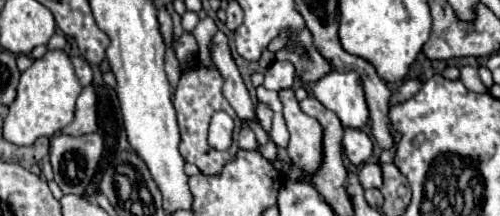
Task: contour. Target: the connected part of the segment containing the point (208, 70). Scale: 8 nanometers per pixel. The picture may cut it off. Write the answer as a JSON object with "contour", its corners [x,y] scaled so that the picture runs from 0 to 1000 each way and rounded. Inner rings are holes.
{"contour":[[[426,292],[418,310],[406,301],[386,301],[378,319],[370,319],[362,338],[358,394],[350,412],[350,449],[346,449],[346,486],[354,514],[354,560],[358,560],[358,616],[362,616],[362,718],[374,755],[386,755],[398,773],[398,792],[406,810],[438,810],[442,782],[450,773],[450,755],[466,745],[478,671],[474,671],[474,625],[482,606],[482,551],[474,551],[470,514],[462,505],[458,468],[446,449],[446,366],[442,338],[434,329],[434,310],[426,310]],[[430,514],[454,514],[466,560],[470,560],[470,671],[462,671],[454,699],[430,699],[426,681],[418,681],[414,662],[414,597],[418,597],[418,551],[426,542]]]}

